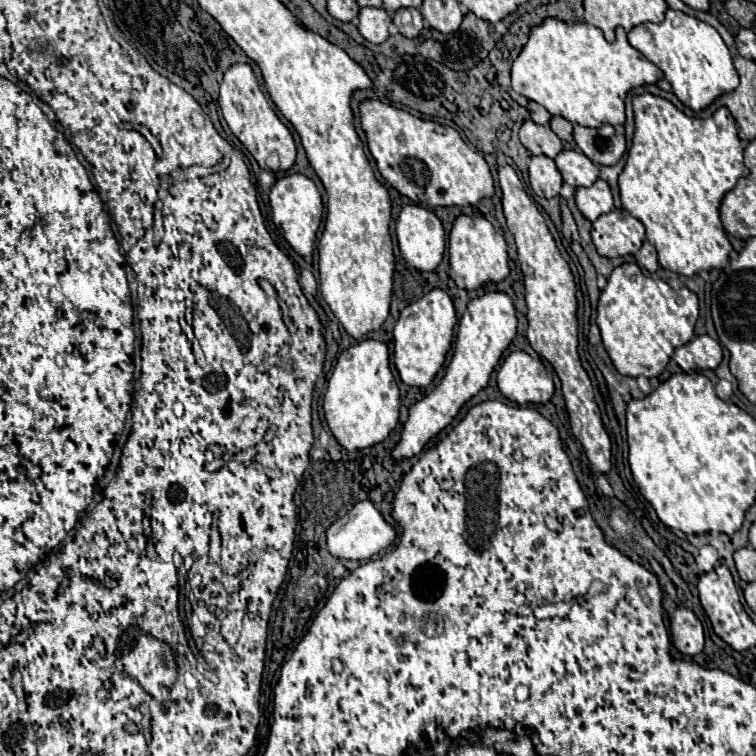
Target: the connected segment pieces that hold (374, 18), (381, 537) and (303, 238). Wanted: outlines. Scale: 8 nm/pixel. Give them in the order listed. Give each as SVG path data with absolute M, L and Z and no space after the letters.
M361 8L359 12L359 32L365 40L381 44L389 36L391 16L383 8Z
M369 500L357 502L351 508L351 512L347 512L343 518L335 520L327 528L325 534L327 534L329 554L335 558L341 558L341 560L367 560L367 558L379 554L381 550L385 550L395 538L395 530L383 520L381 512Z
M289 174L283 176L275 182L269 194L271 200L271 212L273 212L273 222L283 228L285 240L291 244L291 248L307 258L313 254L313 244L315 244L315 234L319 230L319 224L323 220L323 202L321 194L315 186L315 182L303 174Z

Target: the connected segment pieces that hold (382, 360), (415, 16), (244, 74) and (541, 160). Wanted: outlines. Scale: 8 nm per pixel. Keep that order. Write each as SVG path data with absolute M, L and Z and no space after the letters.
M363 340L341 352L329 380L323 410L327 424L345 450L361 450L383 442L399 420L399 388L389 368L387 344Z
M401 8L393 16L393 24L405 38L415 38L423 30L423 18L417 8Z
M233 64L225 72L221 90L219 90L219 108L221 108L221 114L223 114L229 130L241 140L241 144L251 152L251 156L257 160L257 164L263 170L269 170L267 158L273 152L277 152L277 156L279 156L281 170L289 170L293 166L293 162L295 162L293 136L291 136L289 128L277 118L275 110L269 106L249 64Z
M543 154L531 156L529 182L531 182L533 192L537 196L543 196L543 198L555 198L559 194L561 184L563 184L555 162Z

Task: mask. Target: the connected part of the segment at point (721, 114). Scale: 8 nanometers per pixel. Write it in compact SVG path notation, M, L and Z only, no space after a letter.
M641 94L633 98L635 110L635 138L627 154L627 164L619 176L621 204L627 212L645 224L647 240L655 244L659 264L665 270L693 278L699 272L713 268L721 270L729 264L733 250L727 232L721 224L721 202L723 196L735 188L737 180L747 176L749 170L743 164L743 146L737 136L737 126L727 108L719 108L711 118L689 118L677 110L669 100Z

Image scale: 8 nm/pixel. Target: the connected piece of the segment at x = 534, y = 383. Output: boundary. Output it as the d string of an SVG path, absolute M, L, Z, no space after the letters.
M511 352L497 372L497 386L505 398L517 404L549 402L553 372L527 352Z

